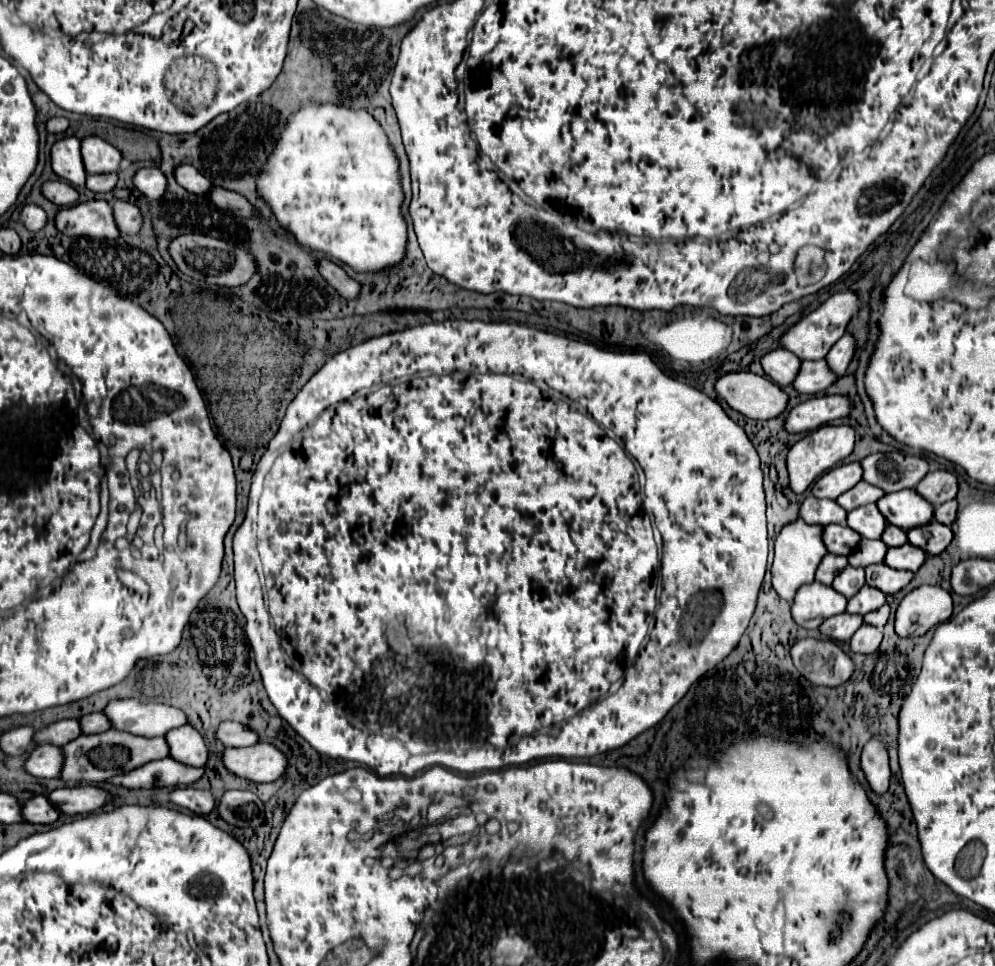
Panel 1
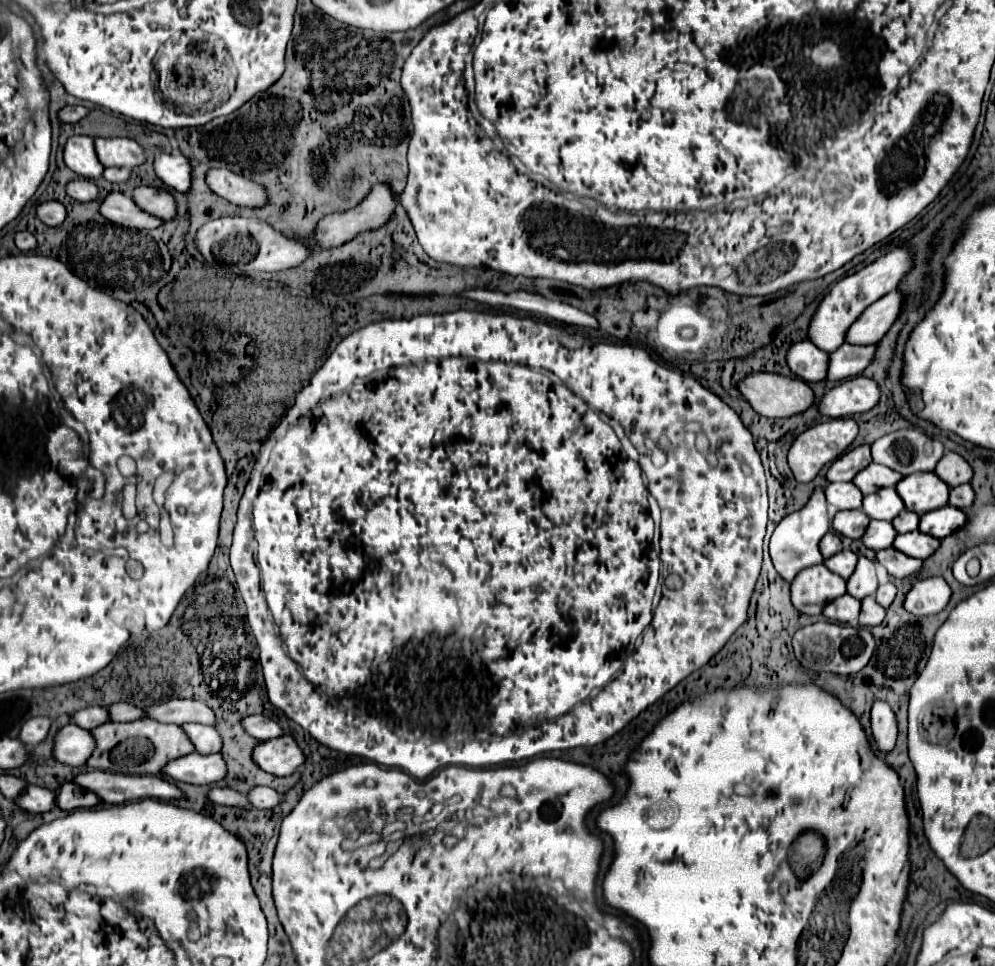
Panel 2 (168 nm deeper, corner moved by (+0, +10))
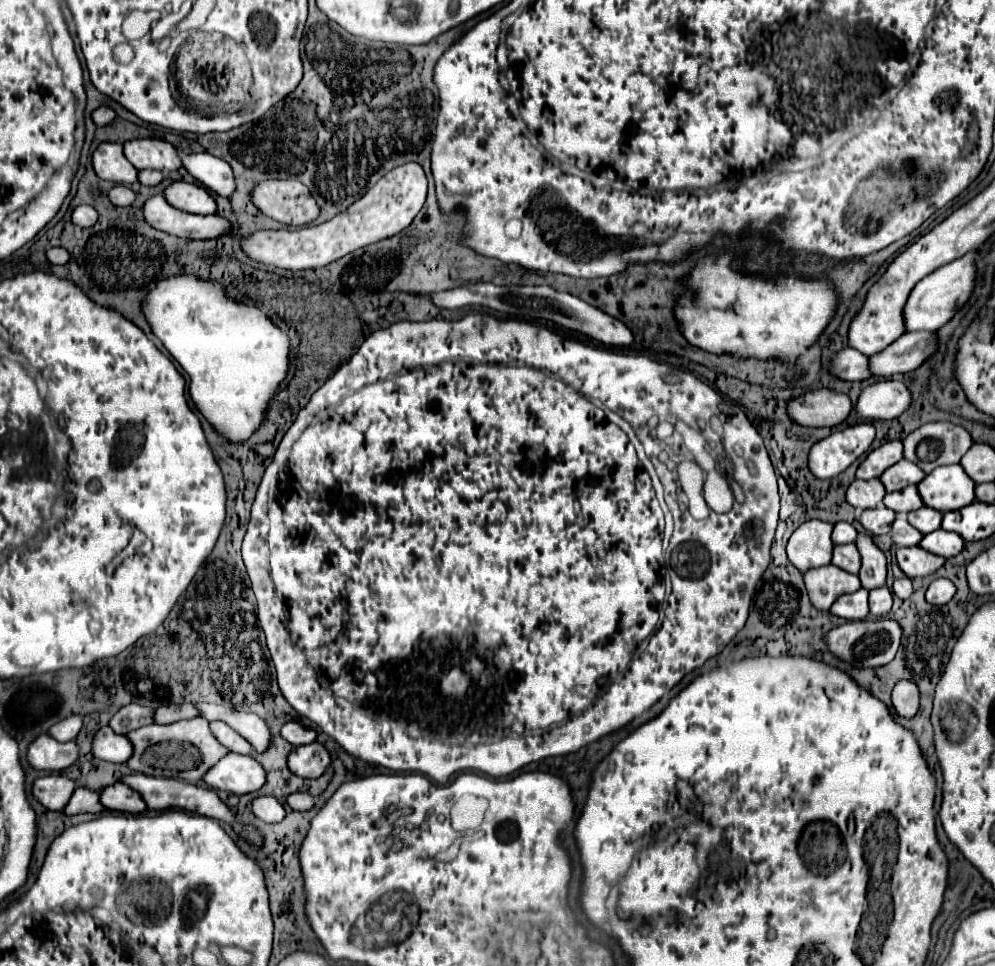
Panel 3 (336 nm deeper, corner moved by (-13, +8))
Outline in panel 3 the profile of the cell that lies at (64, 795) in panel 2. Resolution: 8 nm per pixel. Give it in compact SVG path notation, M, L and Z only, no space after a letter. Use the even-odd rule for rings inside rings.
M123 782L101 790L101 804L105 804L107 810L119 810L127 814L143 814L147 810L147 804L141 800L141 794Z

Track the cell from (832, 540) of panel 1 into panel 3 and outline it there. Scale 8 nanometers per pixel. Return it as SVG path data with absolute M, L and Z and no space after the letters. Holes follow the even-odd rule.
M879 506L875 510L865 510L861 514L861 524L863 528L873 534L873 536L881 536L881 534L889 534L891 530L891 524L895 520L895 512L885 508L885 506Z

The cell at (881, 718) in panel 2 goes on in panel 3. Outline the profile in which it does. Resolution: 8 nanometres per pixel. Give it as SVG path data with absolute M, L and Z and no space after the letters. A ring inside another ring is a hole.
M899 680L893 688L893 708L903 718L913 718L919 710L919 688L913 680Z

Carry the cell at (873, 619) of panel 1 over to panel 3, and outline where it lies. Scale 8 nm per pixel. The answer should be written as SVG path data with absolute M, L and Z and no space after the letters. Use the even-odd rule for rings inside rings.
M899 578L899 580L895 580L895 584L893 584L893 592L899 596L899 598L909 598L911 594L913 594L913 584L911 584L911 580L909 578Z

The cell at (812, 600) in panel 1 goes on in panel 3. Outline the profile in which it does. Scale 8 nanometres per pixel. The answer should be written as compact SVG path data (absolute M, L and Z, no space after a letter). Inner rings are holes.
M833 564L811 568L803 574L803 578L809 598L817 610L829 610L839 596L857 592L861 588L861 582L855 574L849 574Z

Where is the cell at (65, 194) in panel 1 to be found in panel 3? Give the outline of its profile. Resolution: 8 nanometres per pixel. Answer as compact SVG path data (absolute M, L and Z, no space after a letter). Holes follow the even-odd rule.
M117 184L117 186L111 188L111 192L109 192L109 200L111 200L115 206L131 206L133 200L135 200L135 192L133 192L129 186Z

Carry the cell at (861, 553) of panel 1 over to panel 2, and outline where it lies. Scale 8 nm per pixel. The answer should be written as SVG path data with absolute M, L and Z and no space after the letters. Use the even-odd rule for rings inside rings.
M872 520L866 528L866 534L862 536L862 542L870 550L882 550L882 548L890 548L894 538L896 538L896 530L890 522Z

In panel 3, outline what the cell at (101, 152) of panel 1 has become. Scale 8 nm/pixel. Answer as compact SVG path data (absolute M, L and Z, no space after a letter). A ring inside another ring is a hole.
M139 138L139 140L129 140L123 144L127 160L137 168L153 168L153 170L179 170L181 168L181 158L177 154L177 148L161 138Z

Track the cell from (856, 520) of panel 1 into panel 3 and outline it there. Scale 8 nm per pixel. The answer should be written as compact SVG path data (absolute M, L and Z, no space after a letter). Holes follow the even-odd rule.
M915 484L907 486L907 488L899 490L899 492L889 492L889 494L885 496L883 504L885 504L887 508L891 508L893 512L897 512L897 514L923 508L923 500L921 500Z

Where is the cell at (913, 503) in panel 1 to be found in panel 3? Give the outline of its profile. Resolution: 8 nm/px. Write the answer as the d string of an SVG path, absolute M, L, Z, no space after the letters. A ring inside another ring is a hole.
M961 464L941 466L919 482L919 494L925 506L945 514L975 500L975 482L967 476Z

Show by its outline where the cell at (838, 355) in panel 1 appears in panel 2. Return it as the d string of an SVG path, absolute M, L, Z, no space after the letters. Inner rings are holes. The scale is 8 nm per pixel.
M892 290L890 294L870 304L858 316L858 320L848 328L846 342L856 344L856 346L876 344L894 324L900 310L900 302L902 302L902 294L898 290Z

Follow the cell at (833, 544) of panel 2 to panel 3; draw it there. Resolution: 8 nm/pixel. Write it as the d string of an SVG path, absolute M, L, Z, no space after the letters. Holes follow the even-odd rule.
M849 522L833 524L833 534L831 534L833 544L849 544L855 542L855 538L857 538L857 530Z

